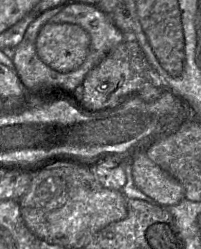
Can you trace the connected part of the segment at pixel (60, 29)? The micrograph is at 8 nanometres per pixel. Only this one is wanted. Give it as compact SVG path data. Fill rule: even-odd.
M48 23L36 39L40 60L60 73L78 69L86 60L90 46L89 33L81 26L70 23Z

